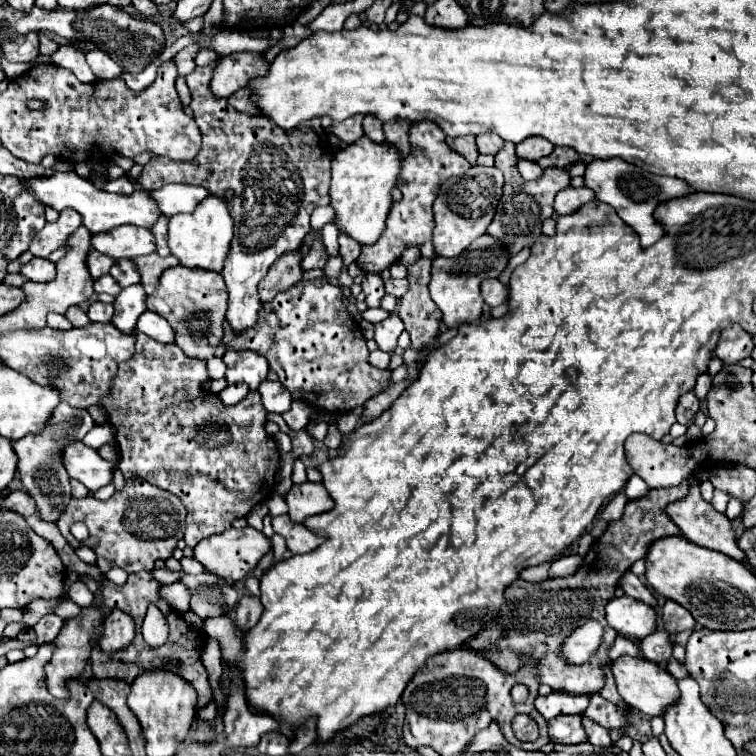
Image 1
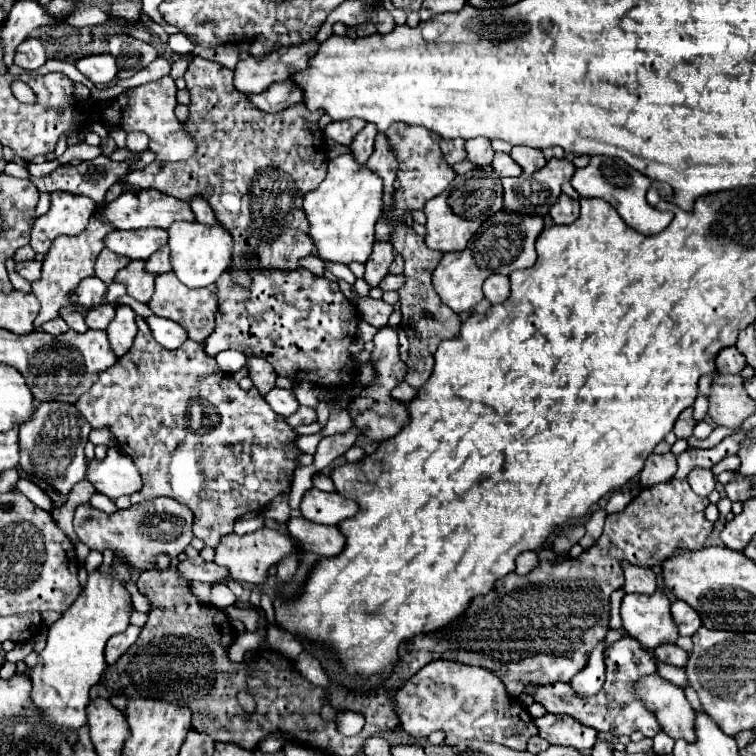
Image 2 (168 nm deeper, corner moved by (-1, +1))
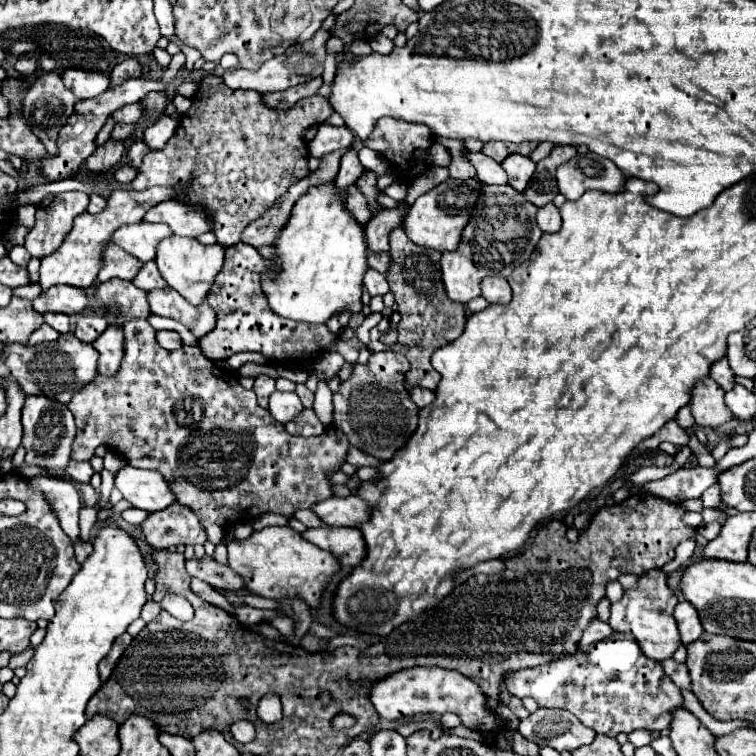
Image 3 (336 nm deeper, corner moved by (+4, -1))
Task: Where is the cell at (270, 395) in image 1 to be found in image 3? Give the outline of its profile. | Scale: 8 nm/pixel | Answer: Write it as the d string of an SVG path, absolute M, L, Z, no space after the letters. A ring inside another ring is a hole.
M275 390L269 396L269 412L281 424L291 422L301 410L303 410L303 404L301 404L301 400L299 400L299 396L295 392L279 392L279 390Z

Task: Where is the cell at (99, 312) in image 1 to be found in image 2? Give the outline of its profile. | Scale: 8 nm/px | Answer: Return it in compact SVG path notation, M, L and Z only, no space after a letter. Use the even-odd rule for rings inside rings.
M100 304L96 308L92 308L90 312L86 312L86 326L92 330L106 330L108 324L114 318L114 306L110 304Z

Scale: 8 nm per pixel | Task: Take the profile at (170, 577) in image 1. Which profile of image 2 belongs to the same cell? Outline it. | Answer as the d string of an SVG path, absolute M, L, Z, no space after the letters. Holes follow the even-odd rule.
M200 556L198 558L188 558L178 564L180 574L190 580L190 582L208 582L208 584L218 584L228 580L228 568L218 566L216 562L206 562Z

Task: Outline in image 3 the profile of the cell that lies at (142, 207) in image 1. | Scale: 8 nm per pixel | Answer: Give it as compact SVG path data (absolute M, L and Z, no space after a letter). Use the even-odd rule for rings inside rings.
M167 200L153 206L145 214L143 222L163 222L177 236L189 236L189 238L197 238L199 234L209 230L207 214L201 208L191 208L175 200Z

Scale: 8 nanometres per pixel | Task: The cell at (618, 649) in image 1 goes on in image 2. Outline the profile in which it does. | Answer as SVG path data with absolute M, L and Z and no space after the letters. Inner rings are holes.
M624 636L618 642L610 644L604 650L604 664L606 664L606 682L602 686L602 690L598 694L592 696L582 696L578 692L574 692L574 688L570 684L546 684L542 688L534 688L532 690L532 698L534 702L542 704L546 708L546 712L552 714L568 714L572 718L576 718L578 722L592 726L596 730L604 730L604 732L612 732L614 736L622 736L622 734L632 734L634 730L640 730L644 736L654 738L662 728L654 716L654 712L650 712L642 700L638 700L636 696L636 682L640 680L640 676L648 676L648 674L656 674L656 660L650 652L646 652L638 640L634 640L632 636Z

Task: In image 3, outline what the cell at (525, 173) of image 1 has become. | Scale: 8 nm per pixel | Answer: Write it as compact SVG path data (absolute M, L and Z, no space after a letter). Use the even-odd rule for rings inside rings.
M483 152L477 154L469 154L469 160L473 162L473 166L477 168L477 176L483 184L507 184L507 174L503 170L503 166L499 162L495 162L493 158L485 156Z

